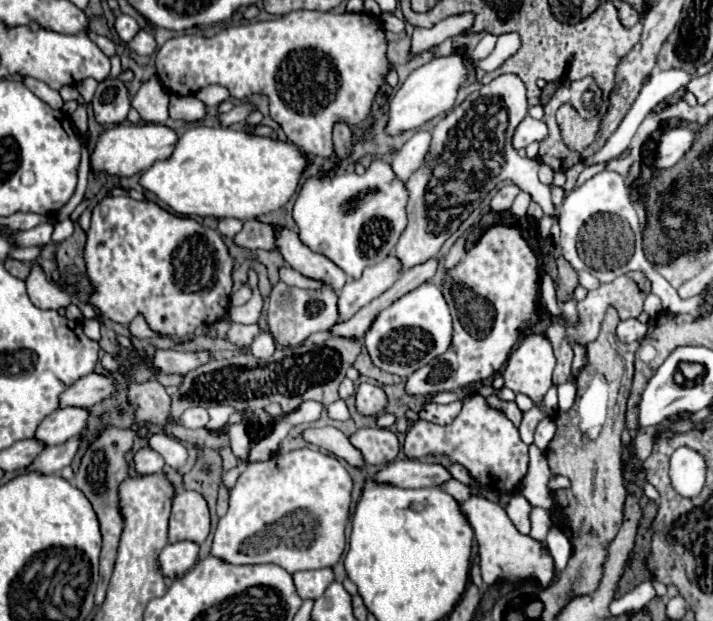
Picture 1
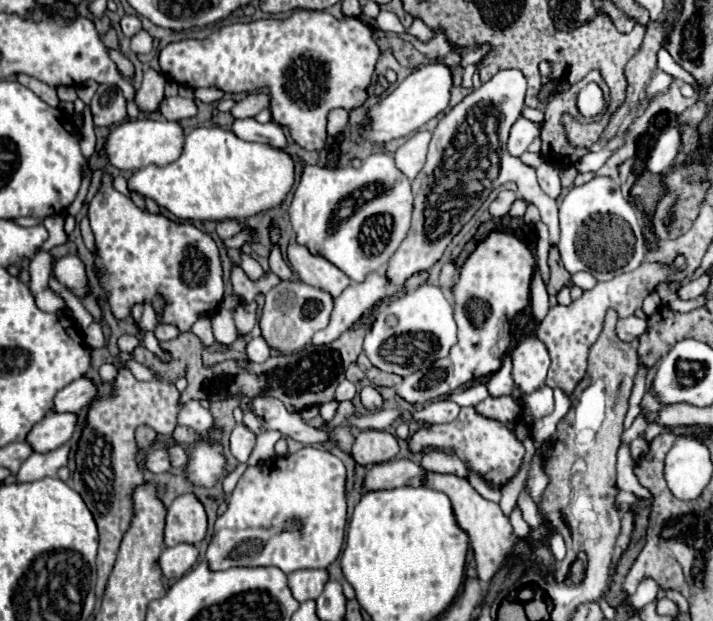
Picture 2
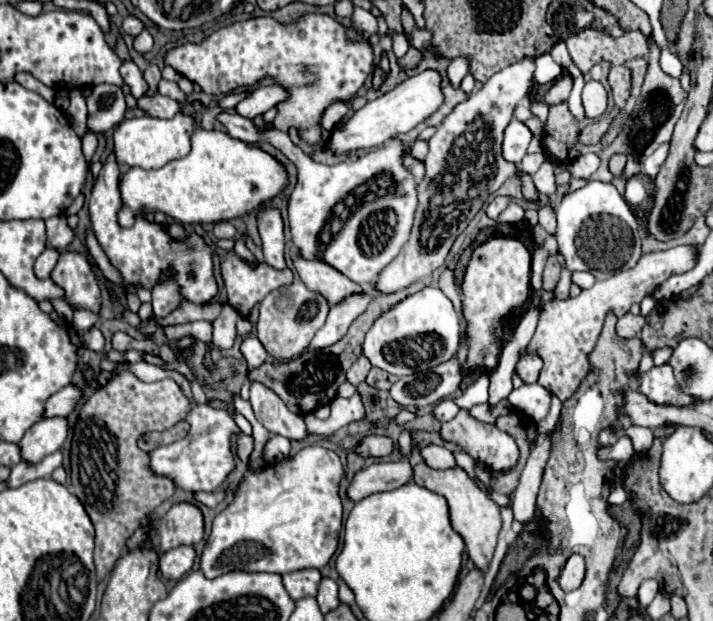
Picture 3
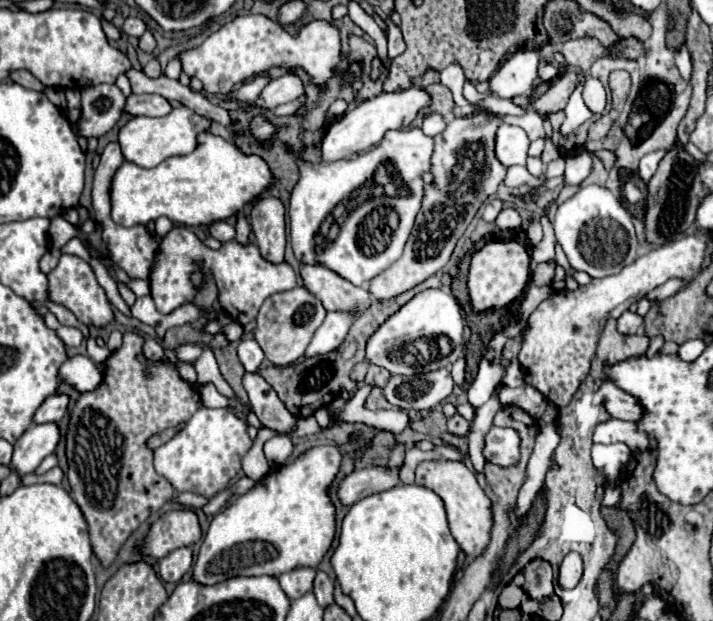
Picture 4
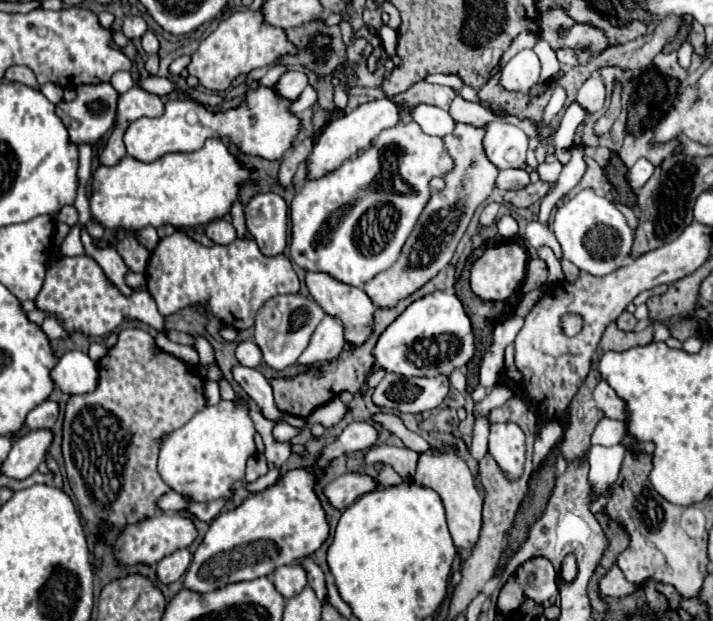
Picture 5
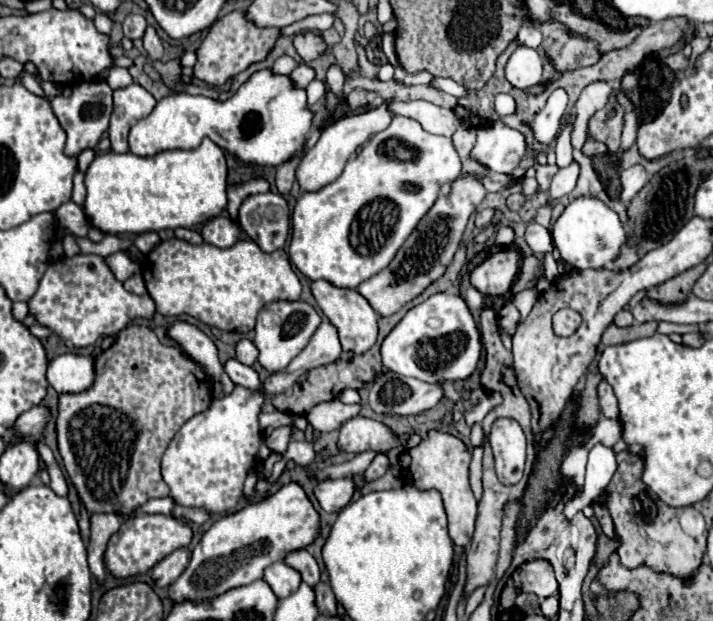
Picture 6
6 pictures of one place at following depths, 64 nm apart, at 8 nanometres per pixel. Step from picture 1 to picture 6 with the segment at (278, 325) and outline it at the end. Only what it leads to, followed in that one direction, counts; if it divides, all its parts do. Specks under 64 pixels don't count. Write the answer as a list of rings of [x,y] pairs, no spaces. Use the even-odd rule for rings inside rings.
[[[270,302],[266,304],[256,320],[256,338],[254,344],[260,352],[258,362],[268,372],[280,372],[284,370],[292,358],[296,358],[304,346],[308,344],[310,336],[320,326],[318,312],[306,304],[306,302]]]

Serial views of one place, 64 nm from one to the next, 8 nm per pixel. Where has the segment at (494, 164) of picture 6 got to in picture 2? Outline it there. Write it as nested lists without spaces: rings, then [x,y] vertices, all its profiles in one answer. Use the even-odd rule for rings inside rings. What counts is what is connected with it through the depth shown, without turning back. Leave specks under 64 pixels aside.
[[[526,118],[516,120],[516,124],[512,126],[512,132],[508,136],[508,154],[520,158],[526,152],[526,148],[530,146],[530,142],[538,136],[540,136],[540,124],[530,122]]]

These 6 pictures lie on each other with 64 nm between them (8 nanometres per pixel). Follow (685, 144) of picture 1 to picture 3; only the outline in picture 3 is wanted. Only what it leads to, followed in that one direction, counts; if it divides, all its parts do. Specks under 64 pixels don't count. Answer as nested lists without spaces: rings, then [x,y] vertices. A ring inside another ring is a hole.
[[[662,144],[658,150],[654,150],[654,152],[644,160],[644,174],[646,174],[648,178],[654,178],[654,176],[658,174],[660,166],[664,164],[666,156],[668,156],[668,144]]]

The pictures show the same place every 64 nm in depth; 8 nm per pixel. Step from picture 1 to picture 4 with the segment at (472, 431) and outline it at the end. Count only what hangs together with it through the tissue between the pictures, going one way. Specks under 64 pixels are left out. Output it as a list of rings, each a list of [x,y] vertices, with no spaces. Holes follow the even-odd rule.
[[[454,414],[452,418],[448,418],[448,430],[456,436],[466,436],[468,434],[468,422],[460,414]],[[492,426],[486,436],[484,446],[486,460],[498,464],[498,466],[514,466],[520,460],[520,436],[514,428],[498,428]]]

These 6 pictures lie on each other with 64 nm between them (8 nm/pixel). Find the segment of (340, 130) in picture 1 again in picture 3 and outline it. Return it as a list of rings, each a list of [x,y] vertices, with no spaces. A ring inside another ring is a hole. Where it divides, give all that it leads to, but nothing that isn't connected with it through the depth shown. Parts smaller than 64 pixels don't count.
[[[344,102],[332,104],[332,106],[324,112],[324,116],[322,116],[322,128],[328,130],[328,132],[332,132],[332,130],[342,122],[342,118],[344,118],[346,114],[348,114],[348,104],[344,104]]]

